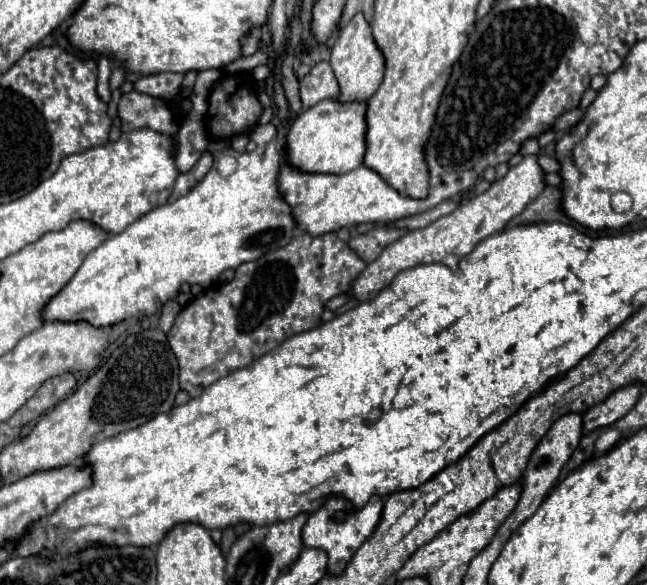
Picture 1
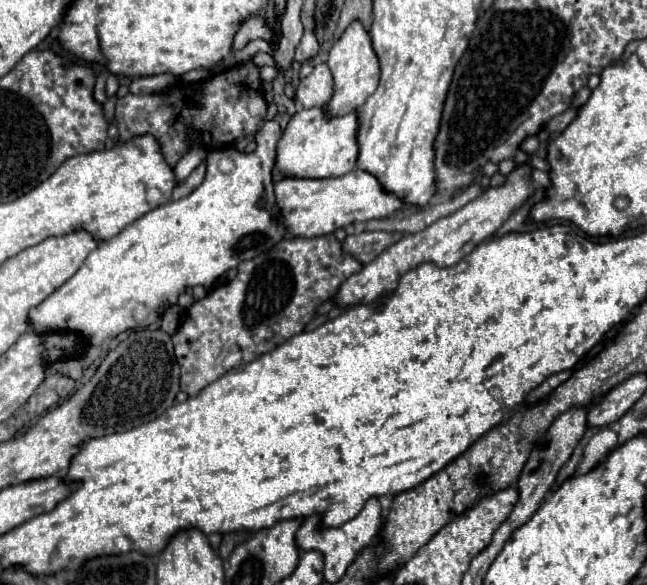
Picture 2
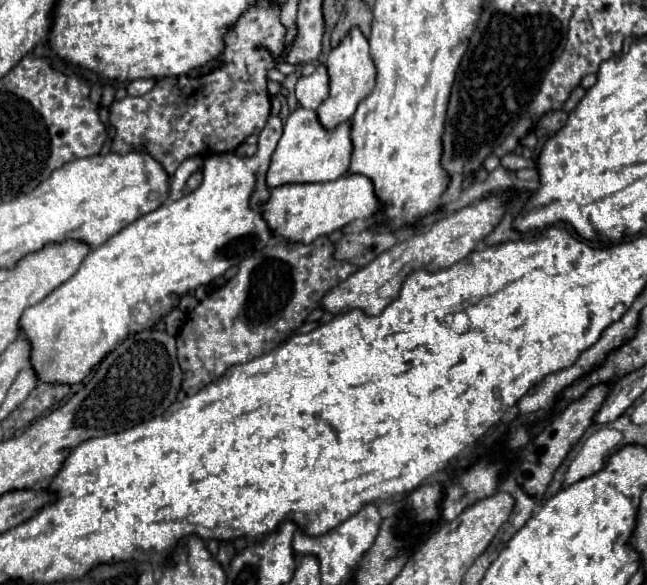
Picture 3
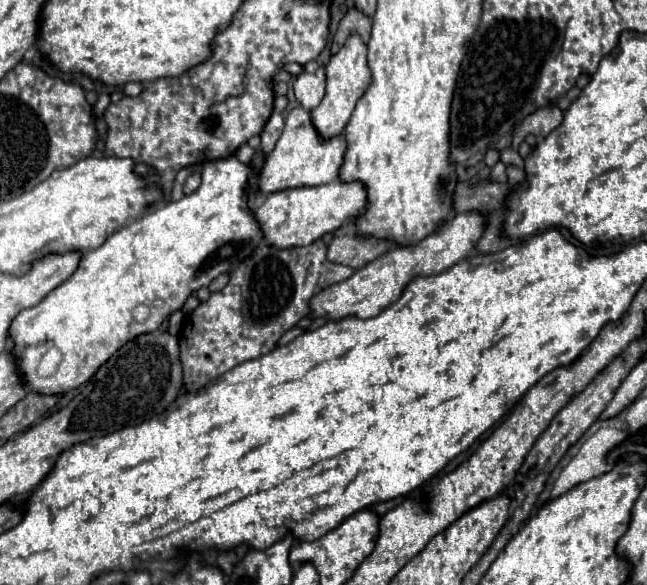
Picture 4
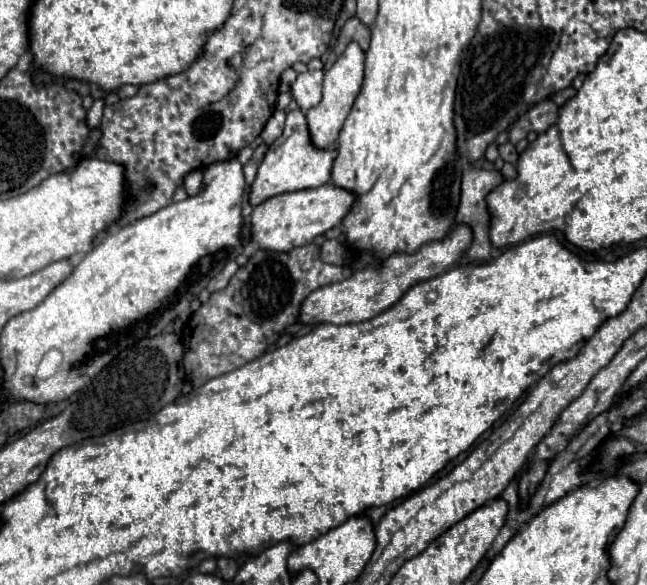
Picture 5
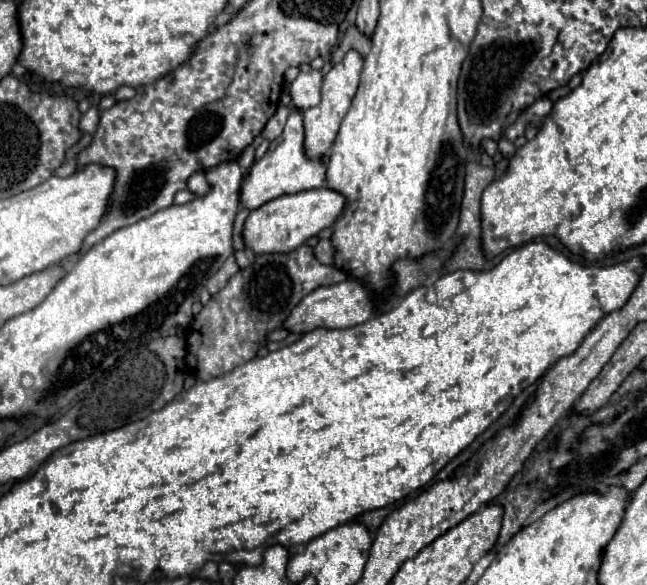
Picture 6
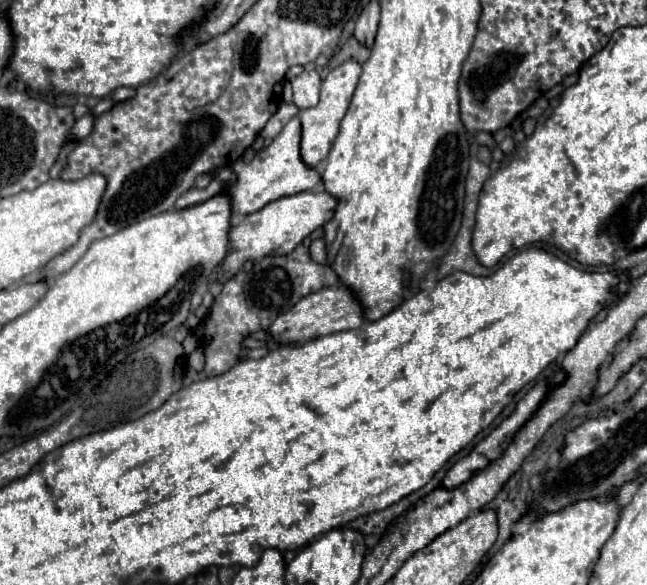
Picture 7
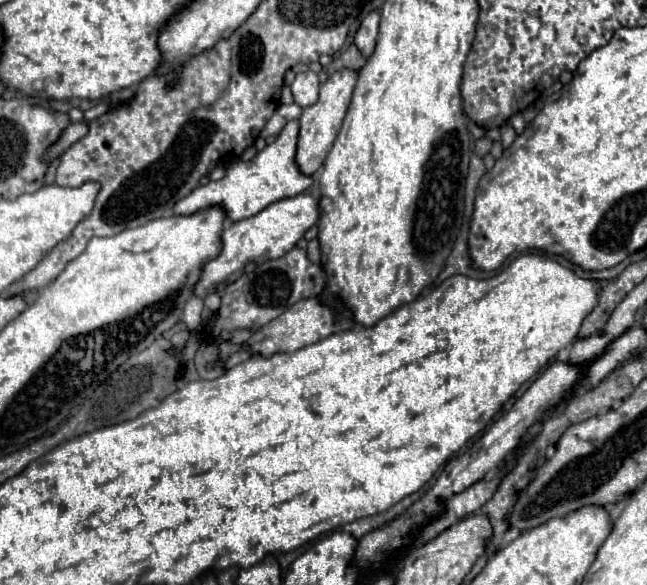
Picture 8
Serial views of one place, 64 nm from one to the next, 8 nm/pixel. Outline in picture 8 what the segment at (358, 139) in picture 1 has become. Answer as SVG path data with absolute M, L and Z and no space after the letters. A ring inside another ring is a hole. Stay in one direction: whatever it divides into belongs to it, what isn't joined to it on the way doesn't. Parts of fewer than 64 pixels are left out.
M290 120L282 134L276 136L276 140L272 144L268 144L262 152L258 152L252 160L242 162L242 160L234 160L232 164L226 166L226 176L218 182L208 182L206 186L198 186L194 188L186 198L182 198L180 202L176 202L174 206L174 214L192 214L198 210L204 210L208 206L220 204L226 210L226 216L230 220L242 220L242 218L250 218L254 214L258 214L262 208L266 208L268 204L288 198L288 196L296 196L302 194L304 190L308 190L314 184L314 176L306 176L300 172L298 164L296 164L296 142L298 142L298 120Z

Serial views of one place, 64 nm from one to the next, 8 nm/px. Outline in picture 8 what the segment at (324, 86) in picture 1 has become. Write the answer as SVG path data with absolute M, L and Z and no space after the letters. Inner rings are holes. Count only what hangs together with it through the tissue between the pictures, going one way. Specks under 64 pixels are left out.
M308 70L302 74L296 74L296 80L292 82L292 94L294 94L294 102L302 108L308 108L312 104L316 104L318 100L318 74Z

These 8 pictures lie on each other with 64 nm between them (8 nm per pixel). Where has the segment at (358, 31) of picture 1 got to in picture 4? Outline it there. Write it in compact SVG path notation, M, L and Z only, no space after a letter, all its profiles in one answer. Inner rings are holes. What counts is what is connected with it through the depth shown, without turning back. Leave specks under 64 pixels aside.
M352 34L344 42L344 46L326 64L326 96L322 98L318 108L314 108L310 112L312 114L312 122L314 122L314 126L316 126L316 130L320 132L322 138L338 136L344 130L346 122L350 120L350 116L352 116L352 112L356 108L356 102L368 90L368 84L372 84L372 74L368 72L366 52L368 52L368 48L360 40L360 36Z

